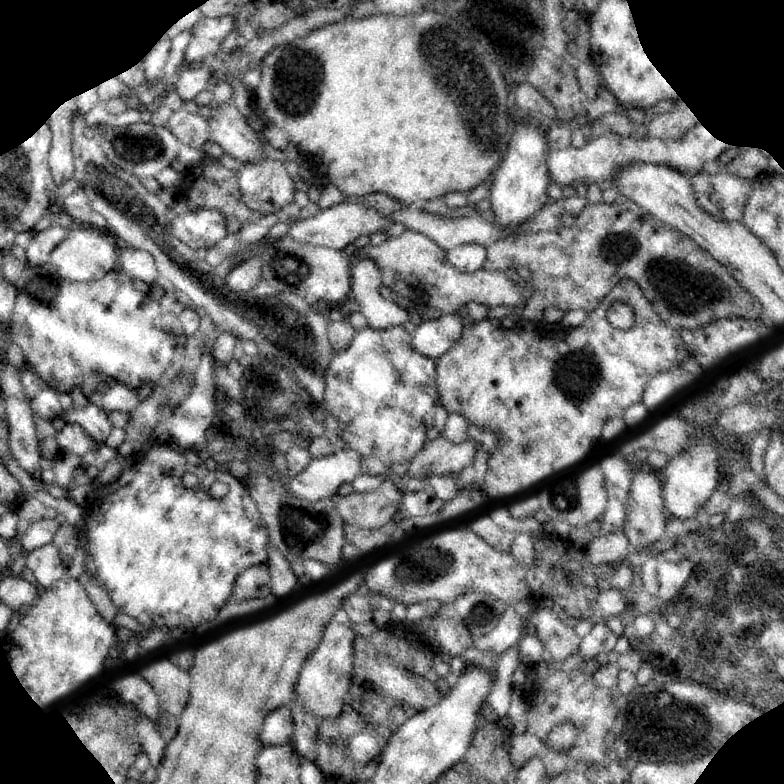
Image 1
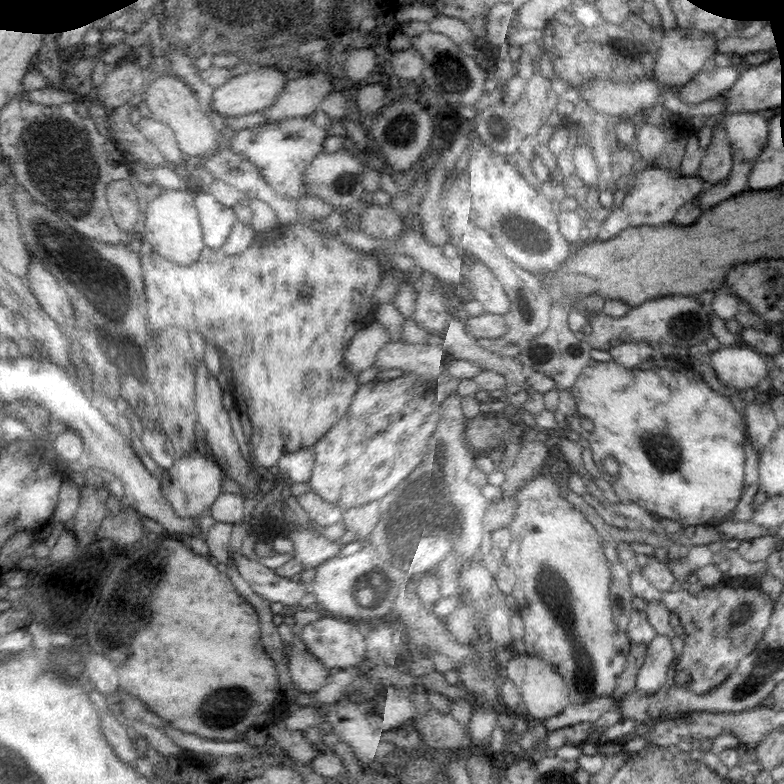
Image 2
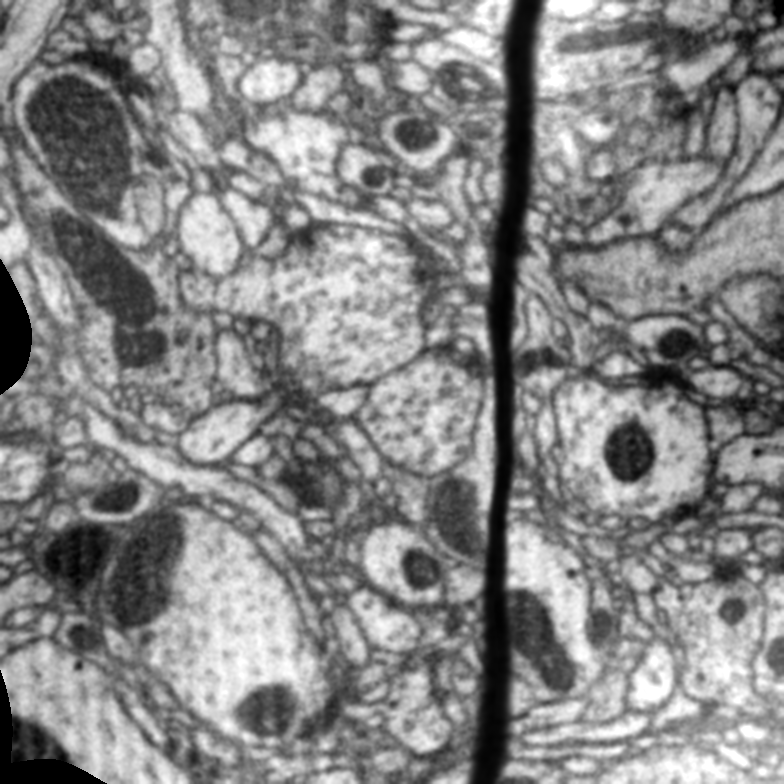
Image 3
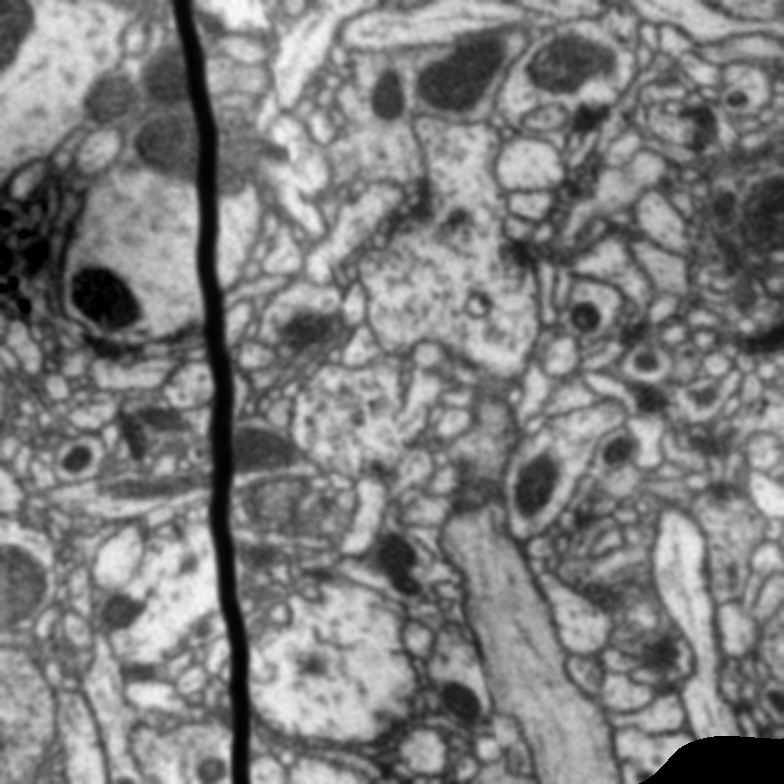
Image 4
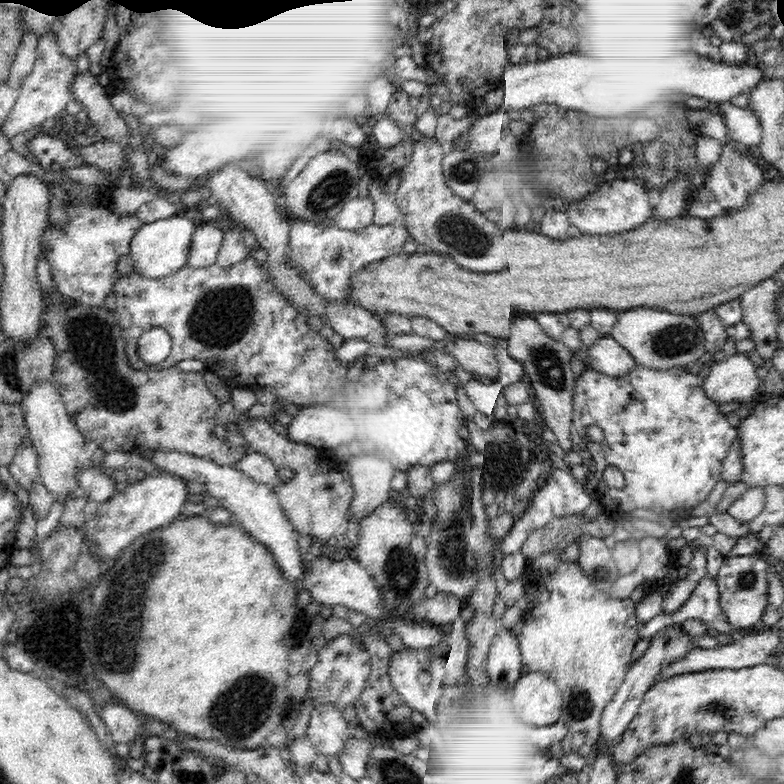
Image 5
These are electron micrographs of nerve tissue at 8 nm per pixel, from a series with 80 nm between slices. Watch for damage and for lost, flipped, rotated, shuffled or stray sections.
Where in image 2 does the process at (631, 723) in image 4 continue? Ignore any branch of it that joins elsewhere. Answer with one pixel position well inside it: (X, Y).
(748, 132)

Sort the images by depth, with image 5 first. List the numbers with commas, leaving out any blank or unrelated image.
5, 1, 4, 2, 3

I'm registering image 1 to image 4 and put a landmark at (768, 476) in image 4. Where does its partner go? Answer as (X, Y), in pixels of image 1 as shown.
(547, 757)

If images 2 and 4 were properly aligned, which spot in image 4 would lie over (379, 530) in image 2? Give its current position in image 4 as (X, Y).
(252, 424)

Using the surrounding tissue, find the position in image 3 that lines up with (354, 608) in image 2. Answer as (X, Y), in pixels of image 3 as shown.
(401, 586)

